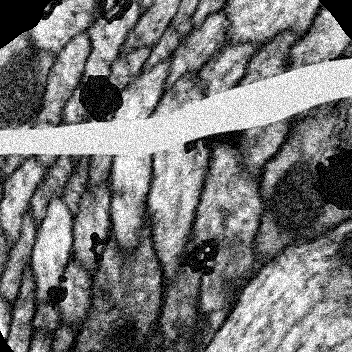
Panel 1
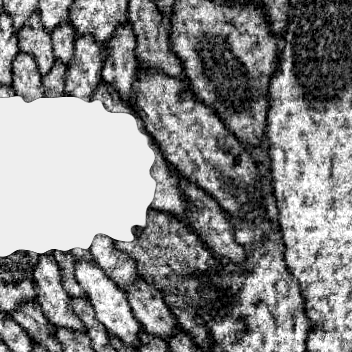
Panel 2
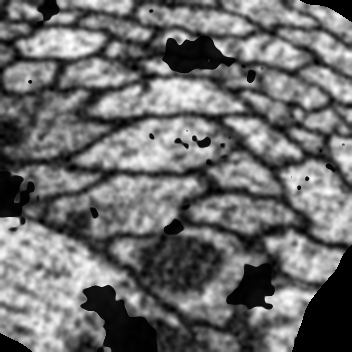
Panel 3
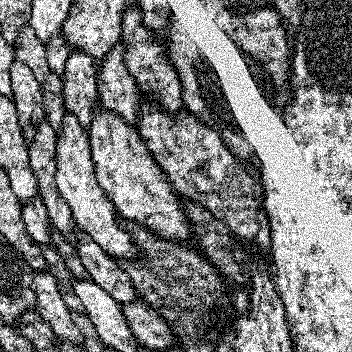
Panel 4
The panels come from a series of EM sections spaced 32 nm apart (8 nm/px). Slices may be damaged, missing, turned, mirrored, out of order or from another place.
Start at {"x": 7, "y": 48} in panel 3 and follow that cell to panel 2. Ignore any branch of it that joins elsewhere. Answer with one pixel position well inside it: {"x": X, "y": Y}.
{"x": 154, "y": 350}

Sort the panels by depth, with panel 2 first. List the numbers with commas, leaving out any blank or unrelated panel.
2, 4, 1, 3

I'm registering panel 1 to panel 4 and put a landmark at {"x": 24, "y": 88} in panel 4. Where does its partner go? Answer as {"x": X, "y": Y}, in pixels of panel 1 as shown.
{"x": 161, "y": 9}

